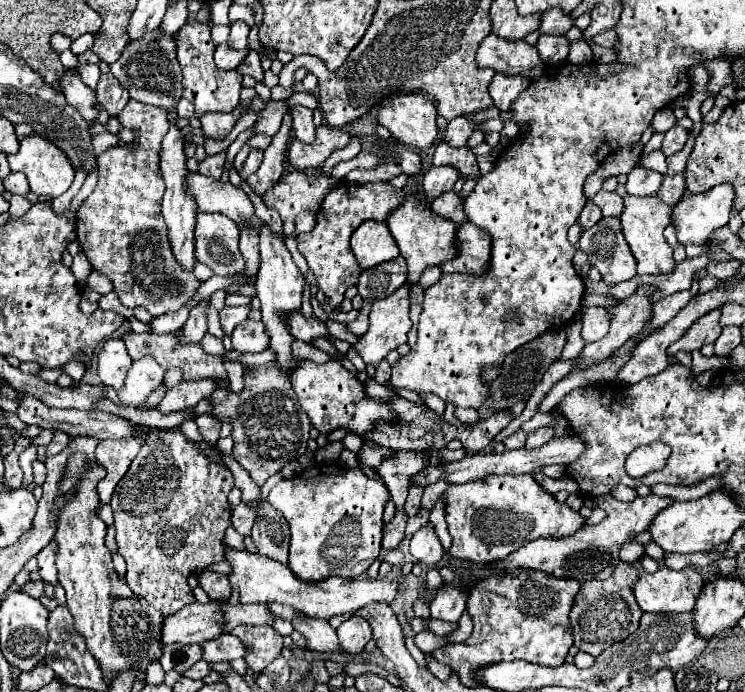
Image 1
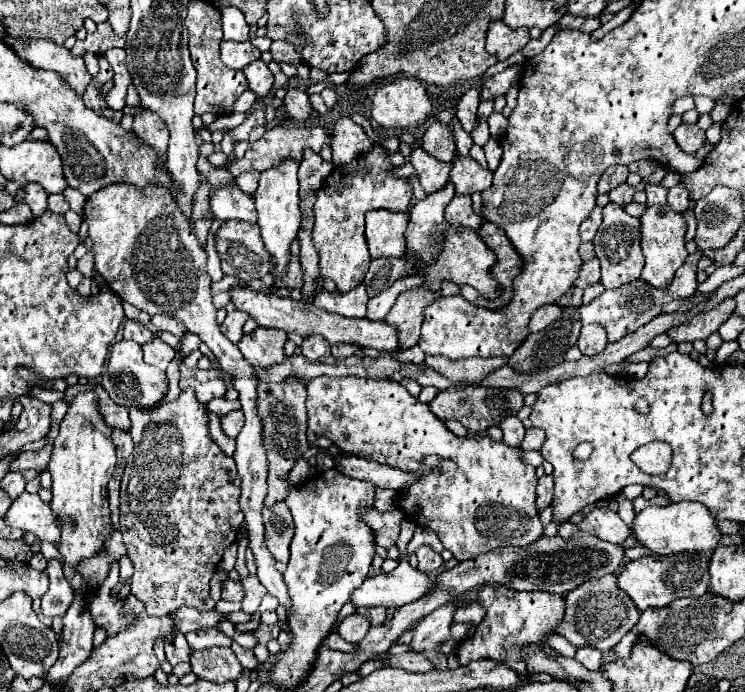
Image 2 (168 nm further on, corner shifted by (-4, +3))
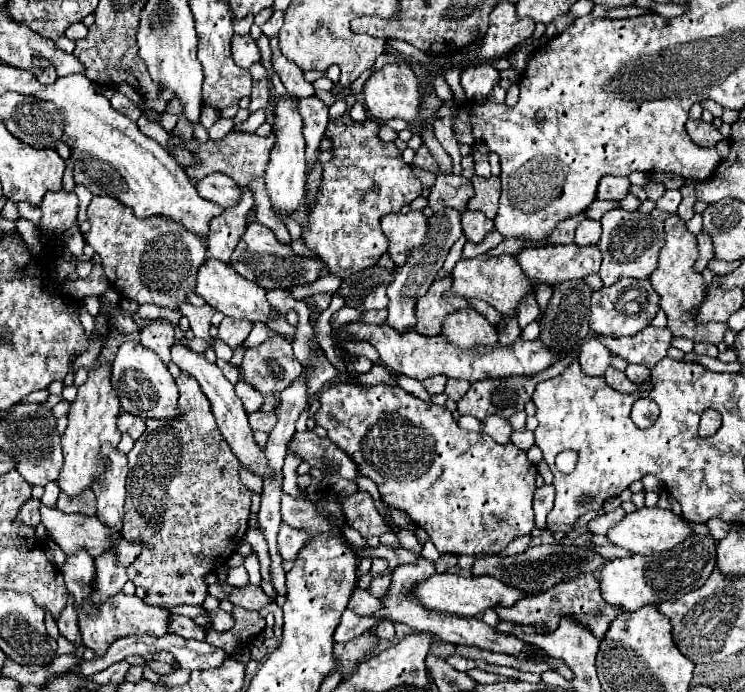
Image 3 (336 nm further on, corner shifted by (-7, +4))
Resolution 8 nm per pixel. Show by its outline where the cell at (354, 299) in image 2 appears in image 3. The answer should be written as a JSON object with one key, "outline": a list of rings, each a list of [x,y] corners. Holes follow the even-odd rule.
{"outline":[[[378,265],[368,267],[366,271],[358,271],[344,279],[338,293],[344,297],[348,307],[358,311],[384,309],[388,305],[386,287],[394,281],[394,271],[386,271]]]}

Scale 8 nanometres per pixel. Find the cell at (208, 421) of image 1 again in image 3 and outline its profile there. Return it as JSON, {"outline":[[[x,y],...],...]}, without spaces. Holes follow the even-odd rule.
{"outline":[[[256,411],[256,413],[250,413],[248,417],[250,417],[250,427],[252,427],[254,431],[260,429],[260,431],[268,433],[270,427],[274,427],[274,423],[276,423],[276,415],[274,415],[274,413],[262,413],[262,411]]]}

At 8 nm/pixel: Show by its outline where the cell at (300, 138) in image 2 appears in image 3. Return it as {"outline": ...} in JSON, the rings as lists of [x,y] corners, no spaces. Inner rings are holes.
{"outline":[[[170,131],[170,139],[168,139],[168,145],[170,147],[186,147],[192,157],[194,157],[194,165],[186,167],[186,175],[190,179],[202,179],[204,175],[210,175],[210,173],[224,173],[228,177],[232,177],[240,187],[246,187],[250,183],[252,177],[258,177],[264,173],[266,169],[266,163],[268,163],[268,155],[270,155],[270,149],[274,145],[274,135],[268,135],[268,137],[258,137],[258,135],[246,135],[246,133],[236,133],[236,131],[230,131],[224,139],[220,141],[212,141],[208,139],[206,143],[198,143],[194,137],[190,141],[182,141],[180,137],[174,135],[174,131]]]}

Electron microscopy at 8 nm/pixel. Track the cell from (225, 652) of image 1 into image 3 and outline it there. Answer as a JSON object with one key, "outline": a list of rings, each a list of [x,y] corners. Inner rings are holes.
{"outline":[[[174,615],[174,623],[170,623],[168,633],[180,635],[184,639],[198,639],[198,641],[202,641],[206,635],[202,627],[198,627],[190,617],[184,617],[184,615]]]}

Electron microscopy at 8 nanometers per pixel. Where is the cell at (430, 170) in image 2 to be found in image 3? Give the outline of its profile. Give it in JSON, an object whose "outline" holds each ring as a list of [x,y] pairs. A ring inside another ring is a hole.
{"outline":[[[438,173],[436,175],[436,185],[432,187],[430,193],[430,207],[434,211],[442,211],[444,207],[456,209],[458,213],[466,211],[466,199],[470,199],[470,195],[474,195],[474,187],[466,177],[458,177],[458,175],[444,175]]]}

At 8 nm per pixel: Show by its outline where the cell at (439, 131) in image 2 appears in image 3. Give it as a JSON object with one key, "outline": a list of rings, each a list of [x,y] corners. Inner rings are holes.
{"outline":[[[422,145],[422,147],[418,149],[418,153],[416,153],[416,157],[414,157],[414,165],[416,165],[418,169],[430,171],[430,173],[438,173],[438,167],[436,167],[432,155],[426,151],[426,145]]]}

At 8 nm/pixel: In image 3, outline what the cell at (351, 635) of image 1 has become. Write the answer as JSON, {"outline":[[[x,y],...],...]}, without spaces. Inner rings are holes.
{"outline":[[[346,609],[342,613],[342,619],[340,619],[340,625],[336,627],[336,633],[334,633],[334,641],[336,643],[348,643],[356,637],[360,637],[362,633],[366,633],[374,623],[378,623],[376,619],[372,617],[362,617],[362,615],[356,615],[354,611]]]}

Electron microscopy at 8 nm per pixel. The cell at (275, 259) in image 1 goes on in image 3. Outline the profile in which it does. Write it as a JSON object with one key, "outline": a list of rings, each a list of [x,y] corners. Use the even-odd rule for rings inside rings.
{"outline":[[[282,95],[276,101],[276,111],[274,111],[274,135],[276,143],[270,151],[270,163],[266,167],[266,187],[270,201],[274,203],[274,211],[280,219],[288,219],[292,211],[298,209],[302,197],[304,197],[304,185],[306,185],[306,157],[304,157],[304,147],[306,141],[302,139],[302,117],[298,115],[298,99],[292,95]]]}

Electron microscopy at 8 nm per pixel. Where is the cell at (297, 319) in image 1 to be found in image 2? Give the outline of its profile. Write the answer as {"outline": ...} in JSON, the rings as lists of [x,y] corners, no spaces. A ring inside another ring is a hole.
{"outline":[[[235,286],[231,288],[233,296],[231,302],[235,304],[235,308],[251,314],[259,326],[267,326],[267,328],[279,328],[289,332],[297,332],[301,336],[313,336],[313,334],[321,334],[327,342],[331,344],[339,344],[339,342],[349,342],[349,344],[359,344],[359,346],[369,346],[381,352],[397,352],[397,332],[395,326],[383,324],[383,322],[373,322],[373,320],[359,320],[359,318],[345,318],[345,316],[335,316],[329,312],[323,312],[319,308],[315,308],[313,304],[307,304],[303,300],[291,300],[291,298],[279,298],[275,294],[261,294],[261,292],[251,292],[247,288]]]}

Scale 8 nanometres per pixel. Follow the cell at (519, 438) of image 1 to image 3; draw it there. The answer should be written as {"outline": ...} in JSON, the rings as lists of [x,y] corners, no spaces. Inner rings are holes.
{"outline":[[[494,415],[494,417],[482,421],[482,433],[490,435],[498,443],[508,443],[510,433],[512,433],[512,427],[510,427],[510,423],[506,419]]]}

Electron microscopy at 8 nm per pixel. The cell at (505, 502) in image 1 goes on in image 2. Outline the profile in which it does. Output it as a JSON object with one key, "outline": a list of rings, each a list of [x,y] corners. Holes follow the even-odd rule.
{"outline":[[[357,376],[313,378],[307,382],[307,416],[309,430],[313,430],[317,436],[333,440],[343,452],[351,452],[355,456],[363,456],[379,464],[397,466],[401,470],[419,470],[423,474],[427,474],[429,468],[441,468],[441,472],[423,476],[419,482],[407,488],[399,496],[399,506],[411,520],[431,528],[439,536],[443,546],[451,550],[459,562],[471,560],[495,548],[523,548],[541,538],[545,532],[545,526],[539,518],[535,494],[539,478],[533,466],[521,462],[519,448],[509,448],[503,442],[491,440],[489,436],[455,436],[427,408],[427,404],[421,404],[395,380],[371,380]]]}

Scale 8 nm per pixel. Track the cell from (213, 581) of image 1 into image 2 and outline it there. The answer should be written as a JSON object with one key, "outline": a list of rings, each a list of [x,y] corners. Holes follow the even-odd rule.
{"outline":[[[225,580],[221,584],[221,596],[223,600],[233,600],[233,602],[241,602],[243,600],[243,586],[241,582],[235,582],[235,580]]]}

